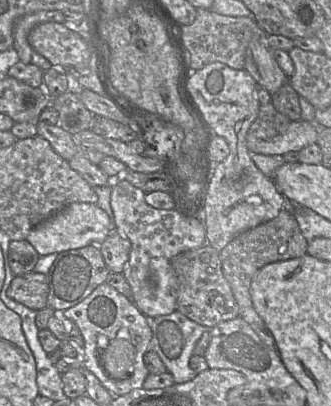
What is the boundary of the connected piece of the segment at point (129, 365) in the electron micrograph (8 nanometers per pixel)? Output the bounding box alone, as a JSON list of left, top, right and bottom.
[101,340,135,380]

